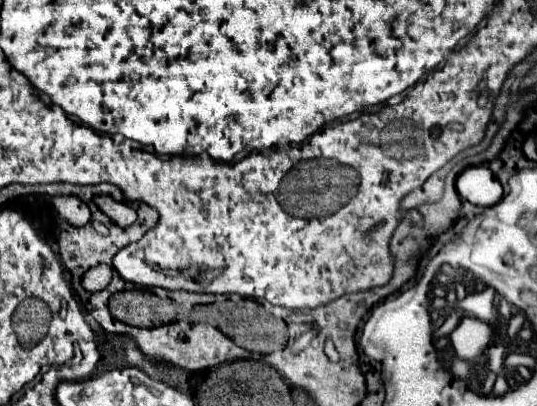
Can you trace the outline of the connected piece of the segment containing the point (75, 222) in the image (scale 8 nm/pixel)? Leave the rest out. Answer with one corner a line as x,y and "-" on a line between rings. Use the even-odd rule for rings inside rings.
53,196
51,204
59,212
59,216
75,228
81,228
91,220
89,206
77,196

